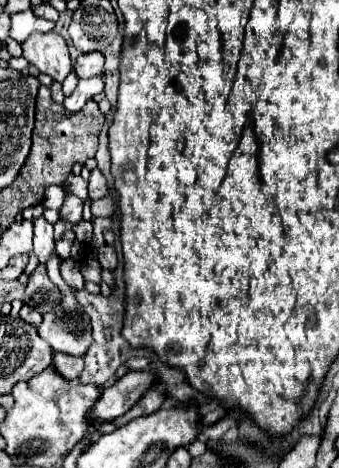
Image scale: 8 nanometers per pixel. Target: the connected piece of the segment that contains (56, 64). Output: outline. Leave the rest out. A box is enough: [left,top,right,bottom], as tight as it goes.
[23,32,73,82]

